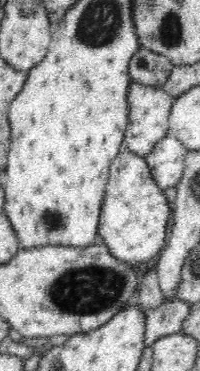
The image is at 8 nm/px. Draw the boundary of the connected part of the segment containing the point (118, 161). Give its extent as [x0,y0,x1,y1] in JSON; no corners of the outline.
[98,149,170,265]

